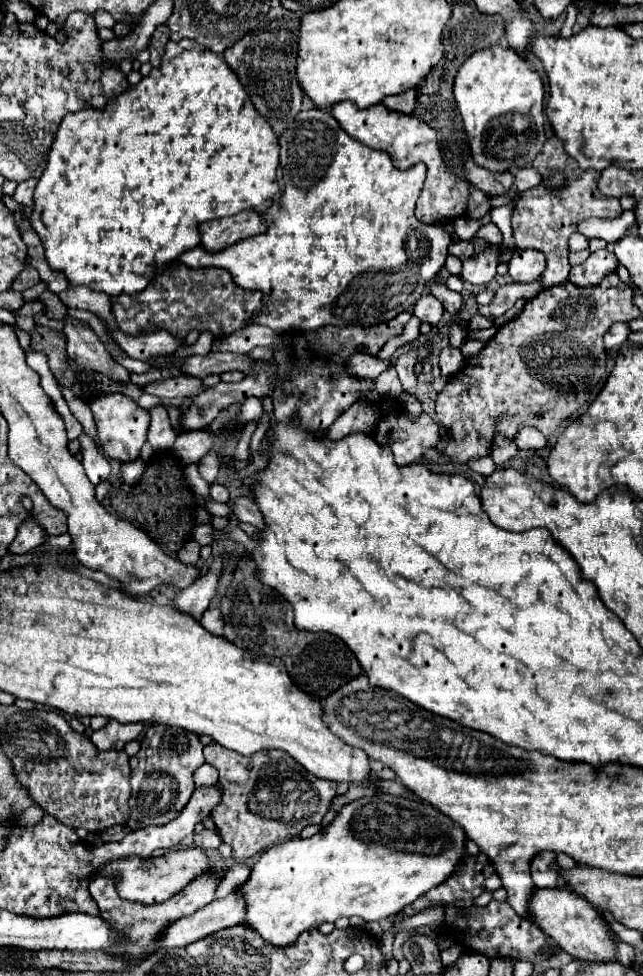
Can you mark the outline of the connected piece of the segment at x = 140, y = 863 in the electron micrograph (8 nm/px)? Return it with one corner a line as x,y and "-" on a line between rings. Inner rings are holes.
186,847
186,849
168,851
162,857
150,857
150,859
128,857
124,861
112,861
104,869
100,869
98,873
118,877
116,885
118,885
120,897
124,897
128,901
138,901
144,905
154,905
154,903
168,901
170,897
180,893
190,881
194,881
194,877
216,873
216,865
212,863
212,859
202,849

